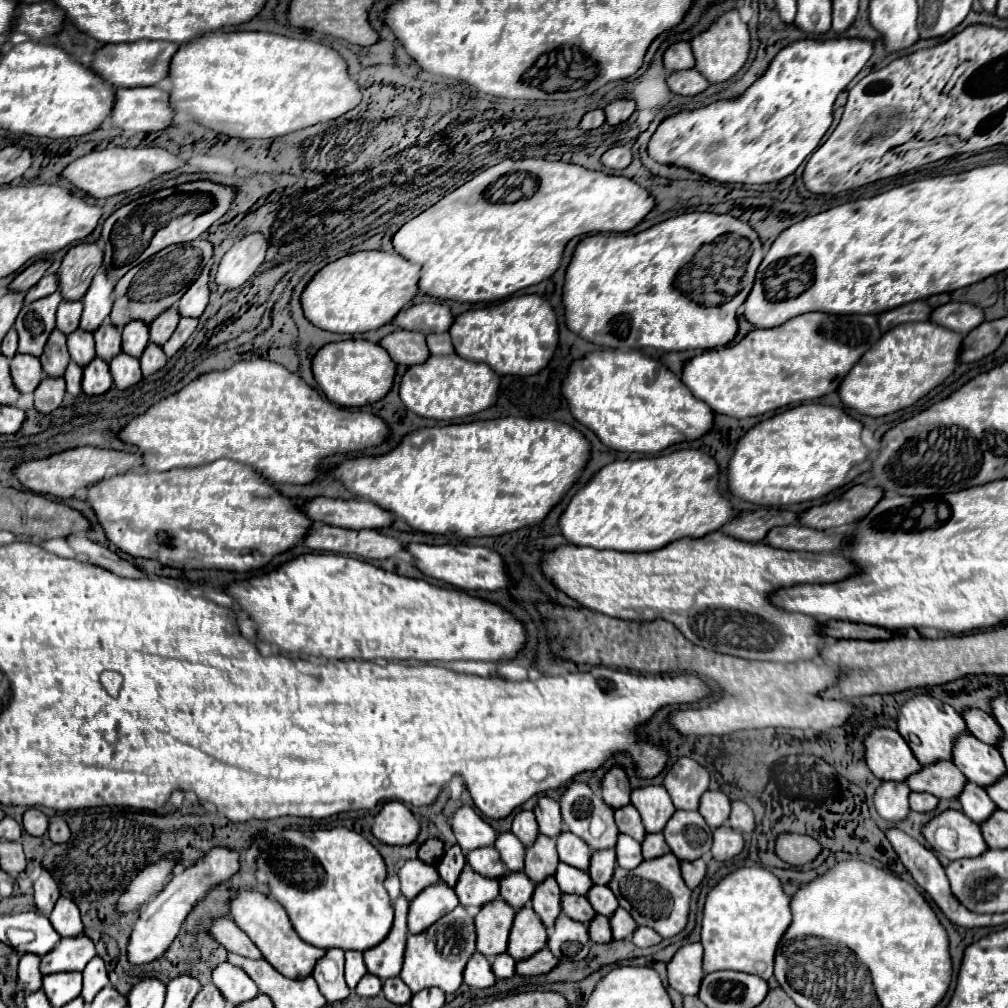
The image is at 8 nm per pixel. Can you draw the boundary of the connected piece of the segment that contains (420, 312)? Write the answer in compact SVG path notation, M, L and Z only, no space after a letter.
M420 303L410 309L404 309L394 323L400 329L408 331L420 331L420 333L446 333L452 323L454 315L448 305L444 303Z

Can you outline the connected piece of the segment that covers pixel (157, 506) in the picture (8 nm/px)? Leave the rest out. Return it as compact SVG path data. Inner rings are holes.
M220 459L210 467L172 469L166 473L156 471L130 471L92 485L86 493L88 503L94 507L106 537L124 553L132 557L156 559L174 569L222 569L222 571L256 571L266 567L276 555L292 549L314 527L298 505L284 497L278 487L270 485L260 471L250 465Z

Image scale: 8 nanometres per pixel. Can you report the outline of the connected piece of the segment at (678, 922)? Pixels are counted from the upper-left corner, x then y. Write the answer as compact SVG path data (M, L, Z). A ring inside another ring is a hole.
M672 853L660 859L646 861L640 867L636 867L636 871L624 871L622 867L616 867L612 883L608 887L618 897L620 907L630 911L638 925L658 931L664 939L674 937L686 929L692 891L686 887L680 873L680 861Z

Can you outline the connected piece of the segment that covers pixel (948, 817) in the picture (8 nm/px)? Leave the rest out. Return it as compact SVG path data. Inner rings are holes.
M950 809L950 811L940 813L936 819L932 819L930 823L926 823L926 827L924 827L922 833L928 839L928 843L932 845L932 849L936 853L942 853L950 861L978 857L978 855L982 855L982 853L988 851L988 845L986 845L986 841L982 837L980 827L976 827L976 823L972 823L972 819L968 819L960 811L952 811ZM940 827L950 829L950 833L952 833L950 847L940 847L936 843L936 831Z

